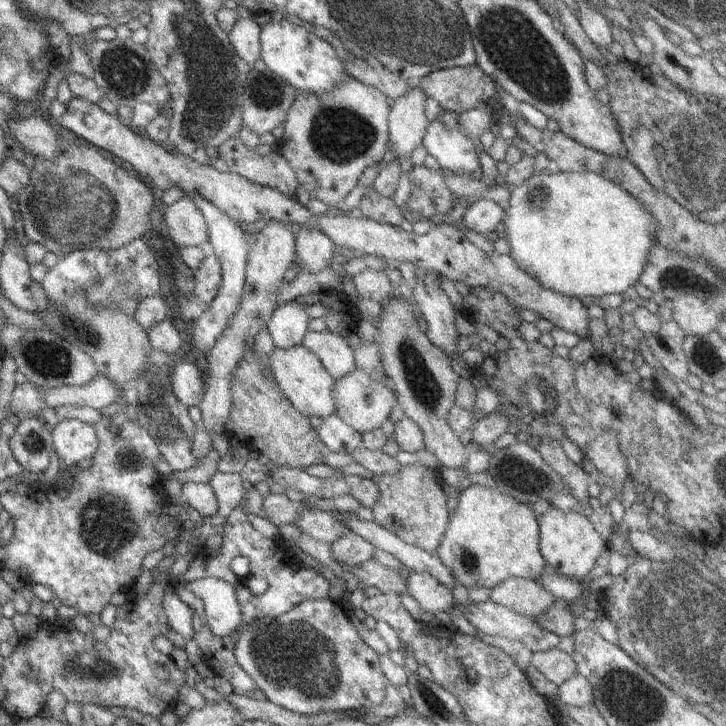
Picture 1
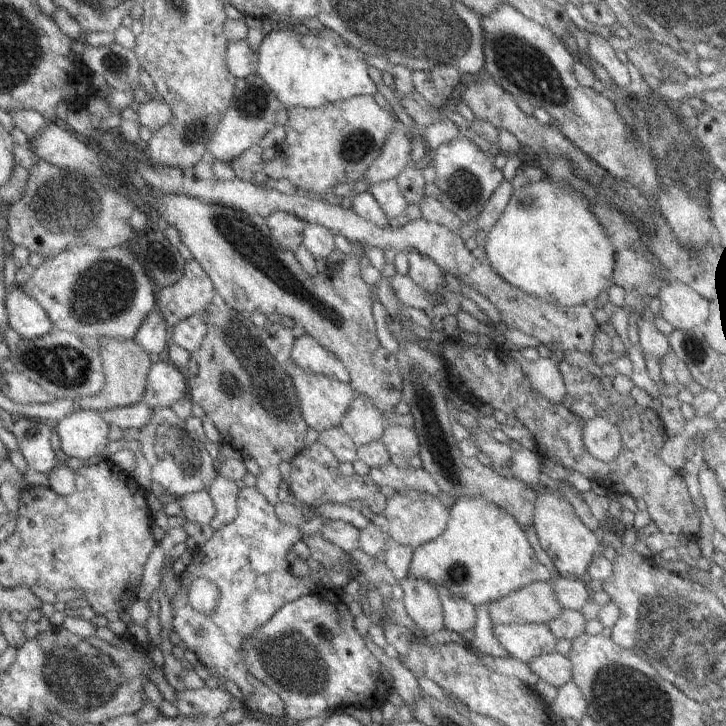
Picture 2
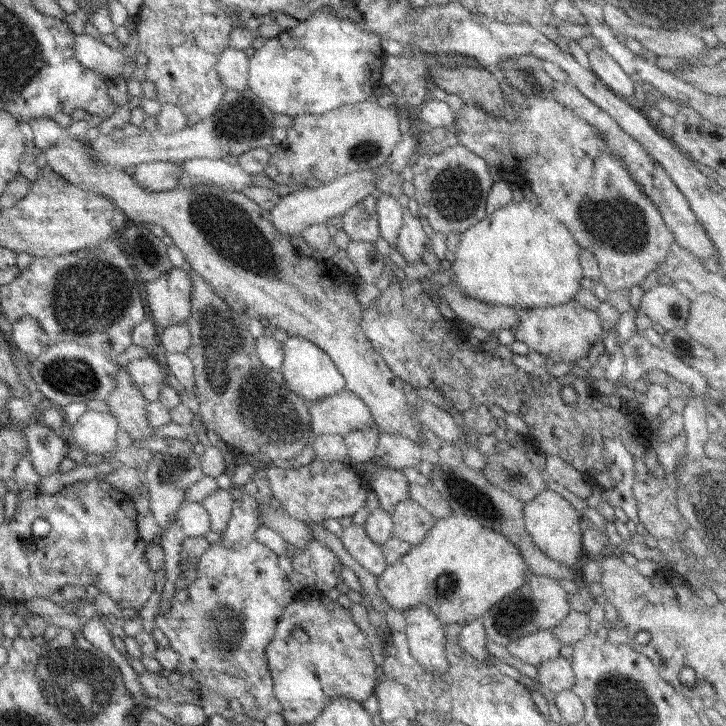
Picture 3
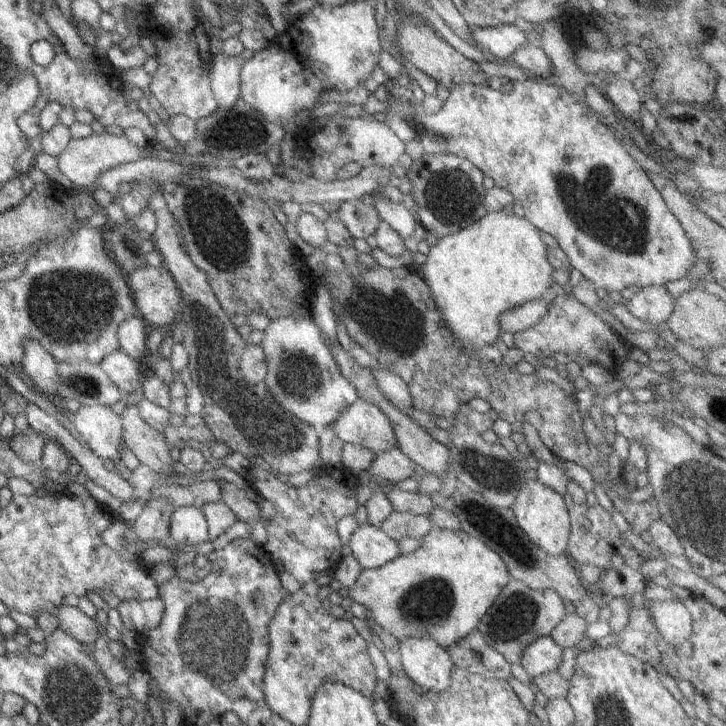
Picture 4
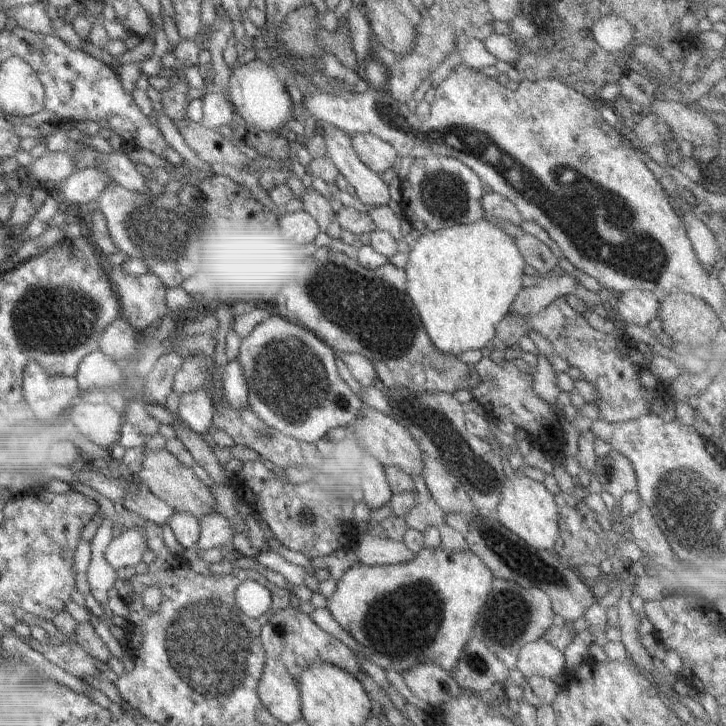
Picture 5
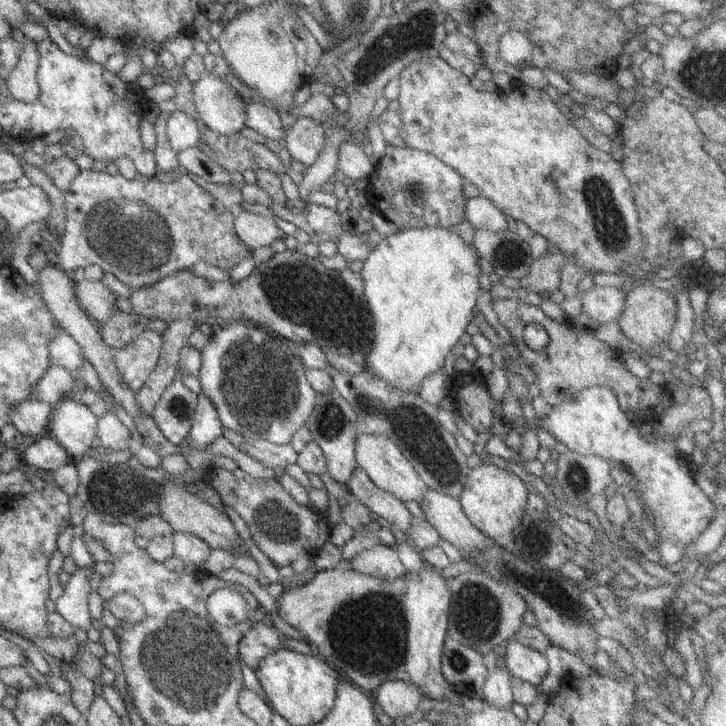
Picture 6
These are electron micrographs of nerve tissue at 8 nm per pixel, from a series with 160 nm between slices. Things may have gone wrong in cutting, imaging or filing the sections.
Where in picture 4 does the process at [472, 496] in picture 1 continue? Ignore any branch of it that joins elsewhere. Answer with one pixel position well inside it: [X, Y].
[440, 591]

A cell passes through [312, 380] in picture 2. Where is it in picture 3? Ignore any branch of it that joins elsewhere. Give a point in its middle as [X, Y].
[338, 414]

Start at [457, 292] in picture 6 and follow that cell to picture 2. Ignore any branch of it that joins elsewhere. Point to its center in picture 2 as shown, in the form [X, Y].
[547, 243]

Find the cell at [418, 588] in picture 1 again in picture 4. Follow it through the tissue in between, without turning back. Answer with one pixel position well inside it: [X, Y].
[429, 665]

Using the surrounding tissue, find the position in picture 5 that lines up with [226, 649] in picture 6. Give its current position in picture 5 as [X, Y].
[244, 646]

